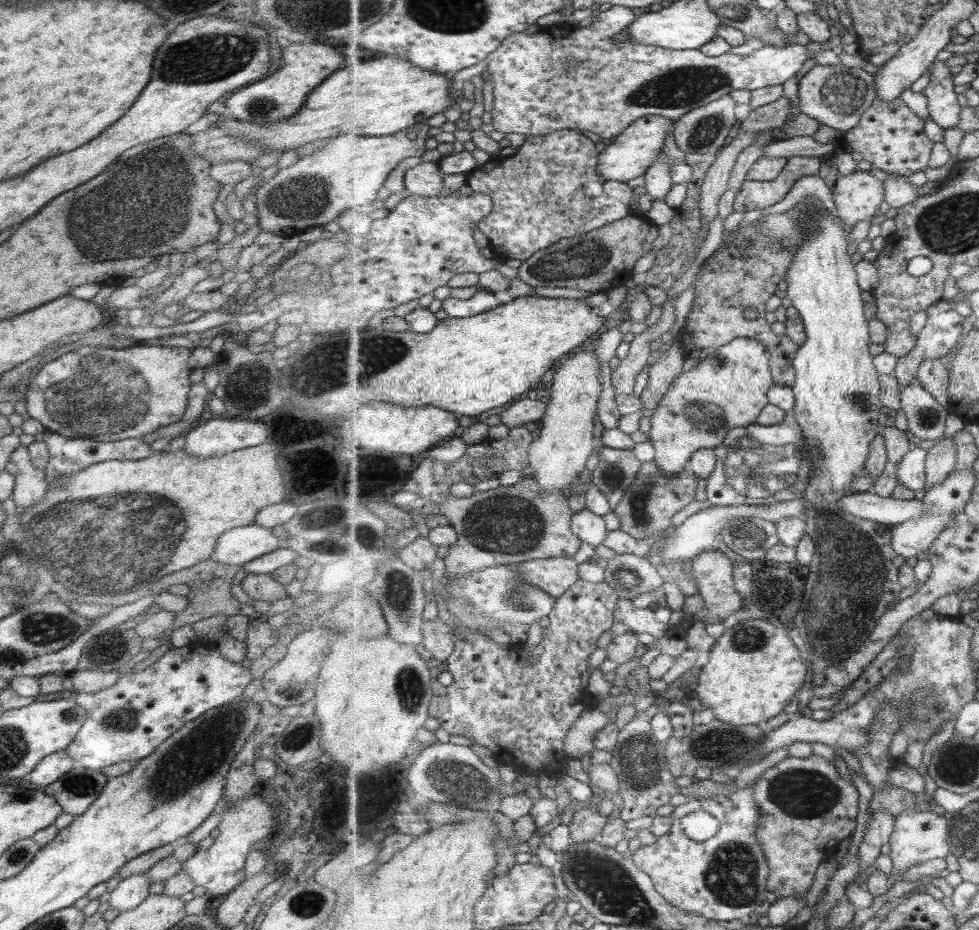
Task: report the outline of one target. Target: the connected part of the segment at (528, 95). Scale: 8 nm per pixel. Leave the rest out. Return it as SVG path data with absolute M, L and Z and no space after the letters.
M612 6L607 11L600 14L599 19L591 24L587 28L580 28L579 26L570 26L568 24L548 25L544 28L545 32L538 32L537 34L530 34L530 32L522 32L520 34L514 34L510 36L510 39L506 39L502 46L488 56L486 60L488 62L488 71L492 74L494 82L496 84L496 108L495 108L495 120L493 126L495 130L504 132L505 134L512 134L512 132L518 132L525 134L526 136L542 136L549 135L556 131L564 129L572 130L590 130L595 132L604 141L610 142L622 136L630 126L648 115L662 115L671 118L674 121L679 121L682 117L687 116L689 112L708 106L716 100L720 100L722 97L732 94L732 90L758 90L760 88L766 88L769 86L785 85L788 80L796 77L796 74L804 68L808 55L813 54L817 64L822 66L838 66L842 64L842 58L836 54L834 50L822 50L821 52L811 52L808 48L802 44L792 44L786 46L786 48L778 48L776 45L765 45L761 49L758 49L750 55L738 55L733 53L726 53L722 56L710 56L700 49L690 50L674 50L669 48L662 48L654 45L642 45L642 43L636 43L636 41L622 41L622 31L630 29L630 24L634 24L634 20L638 20L638 12L632 12L628 7L614 7Z

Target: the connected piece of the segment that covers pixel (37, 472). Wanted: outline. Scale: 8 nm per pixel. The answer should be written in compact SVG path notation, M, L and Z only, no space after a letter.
M20 445L10 454L5 469L16 478L12 498L17 503L18 510L28 505L34 506L47 494L49 486L45 482L45 471L32 464L27 446Z

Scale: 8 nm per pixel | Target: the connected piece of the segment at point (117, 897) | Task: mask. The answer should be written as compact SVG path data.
M146 872L144 874L132 874L132 876L124 878L110 893L110 907L116 908L119 912L136 908L150 894L151 883Z

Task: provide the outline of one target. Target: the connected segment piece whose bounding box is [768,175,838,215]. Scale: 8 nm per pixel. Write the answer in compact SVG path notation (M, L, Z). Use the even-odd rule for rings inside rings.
M820 175L800 176L800 180L796 182L795 188L790 190L783 202L776 203L775 206L768 208L771 214L785 214L791 212L798 204L802 203L809 197L817 197L825 209L829 209L832 213L838 214L837 202L835 200L836 193L832 192L834 187L828 186Z

